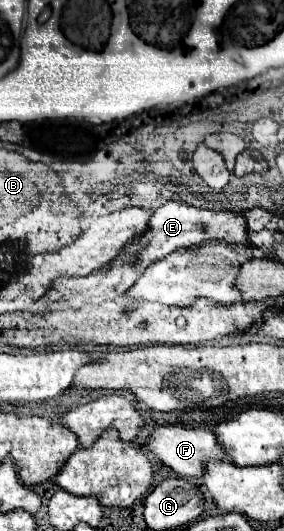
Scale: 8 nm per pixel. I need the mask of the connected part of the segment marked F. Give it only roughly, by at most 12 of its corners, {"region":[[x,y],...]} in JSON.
{"region":[[161,426],[149,450],[183,478],[227,460],[209,430]]}

